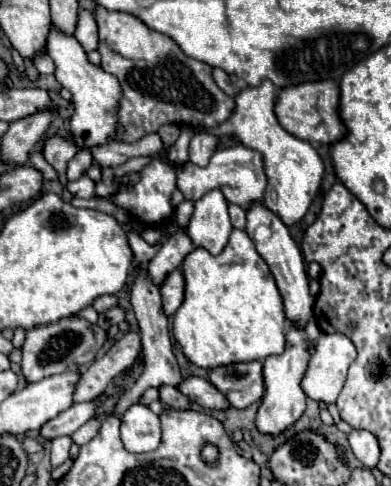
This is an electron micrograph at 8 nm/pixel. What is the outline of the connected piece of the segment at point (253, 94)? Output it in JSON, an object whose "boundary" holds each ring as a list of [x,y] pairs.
{"boundary":[[[262,80],[262,84],[256,88],[252,88],[252,86],[242,88],[234,96],[236,108],[232,110],[230,118],[224,124],[220,124],[218,128],[214,129],[192,126],[182,128],[178,140],[172,145],[167,158],[173,164],[182,164],[188,161],[187,147],[190,140],[196,132],[202,131],[210,132],[216,136],[226,134],[226,136],[234,138],[238,144],[260,152],[262,160],[264,160],[264,172],[268,178],[268,190],[266,190],[264,202],[274,214],[278,214],[282,218],[282,222],[286,226],[292,226],[294,222],[298,222],[306,214],[312,198],[316,196],[316,192],[320,188],[322,174],[324,174],[324,162],[310,142],[292,136],[290,132],[286,132],[278,124],[276,114],[274,114],[274,98],[276,98],[276,86],[270,80]]]}

